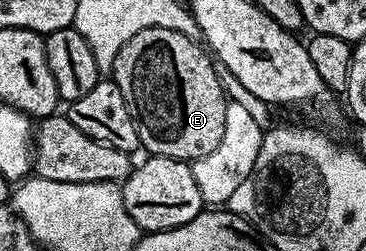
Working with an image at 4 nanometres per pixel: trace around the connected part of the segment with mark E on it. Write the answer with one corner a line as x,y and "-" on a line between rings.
150,27
136,33
120,53
116,54
112,81
124,93
124,101
134,118
138,130
138,141
147,147
150,155
163,155
183,161
200,159
212,153
224,136
225,109
228,98
216,79
214,59
202,43
189,40
183,33
172,29

